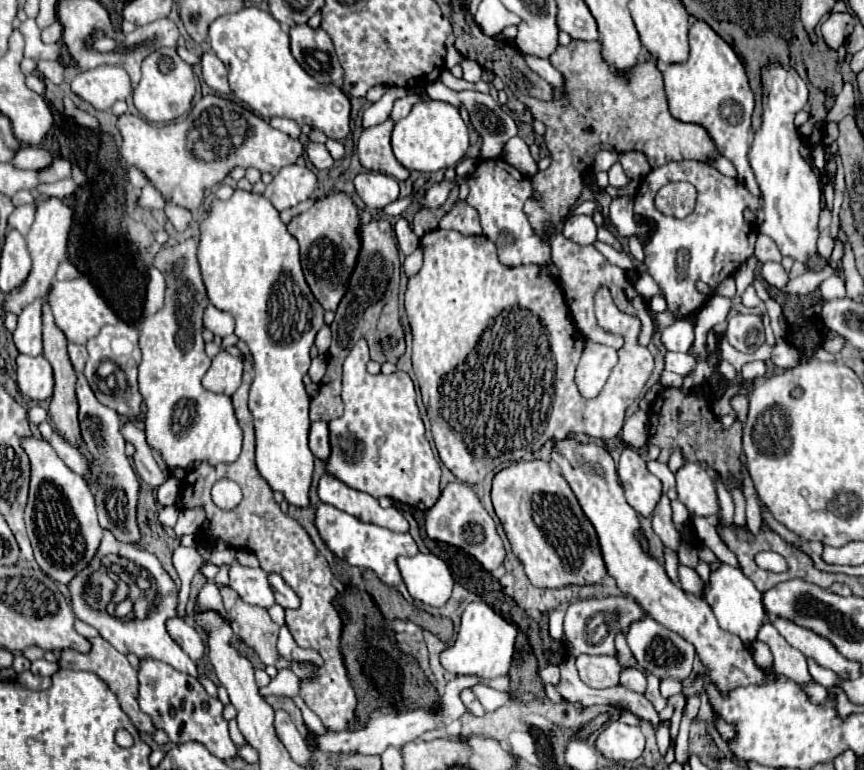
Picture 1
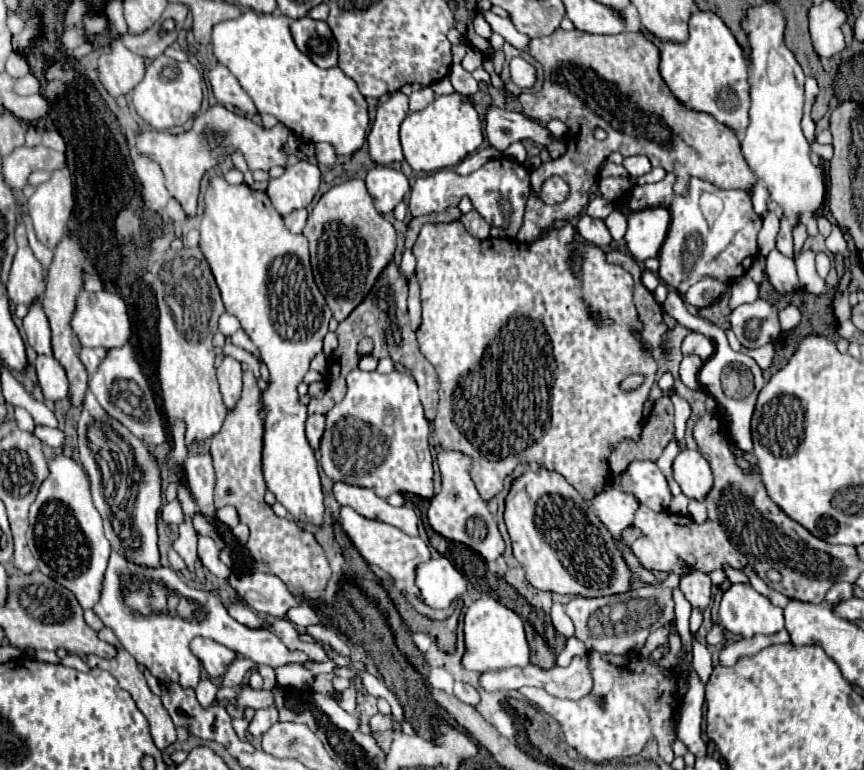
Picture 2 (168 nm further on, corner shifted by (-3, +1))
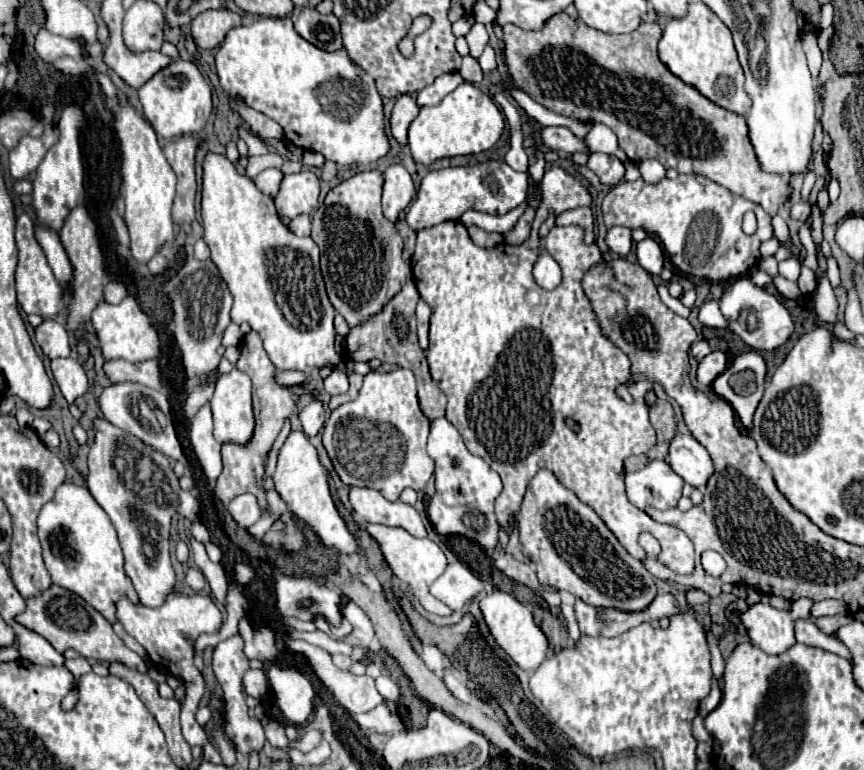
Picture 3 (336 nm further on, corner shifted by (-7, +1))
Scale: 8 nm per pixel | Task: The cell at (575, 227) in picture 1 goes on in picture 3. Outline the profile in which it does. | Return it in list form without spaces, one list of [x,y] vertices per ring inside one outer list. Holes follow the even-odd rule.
[[[611,227],[611,229],[607,229],[605,243],[607,243],[607,247],[609,247],[613,253],[625,257],[625,255],[629,253],[631,245],[633,245],[631,231],[629,231],[627,227]]]

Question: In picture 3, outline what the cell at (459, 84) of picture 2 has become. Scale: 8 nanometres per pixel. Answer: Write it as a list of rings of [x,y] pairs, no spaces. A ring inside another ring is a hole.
[[[471,55],[463,57],[463,65],[461,65],[461,69],[459,69],[459,75],[461,75],[467,83],[473,83],[473,85],[483,79],[483,71],[481,71],[479,63],[477,63]]]

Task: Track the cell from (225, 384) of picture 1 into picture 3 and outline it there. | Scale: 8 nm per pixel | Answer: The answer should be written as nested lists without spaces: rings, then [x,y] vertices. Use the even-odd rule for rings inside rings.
[[[237,367],[231,369],[227,375],[221,375],[215,385],[211,409],[215,421],[213,435],[219,443],[247,443],[255,427],[249,375],[241,373]]]

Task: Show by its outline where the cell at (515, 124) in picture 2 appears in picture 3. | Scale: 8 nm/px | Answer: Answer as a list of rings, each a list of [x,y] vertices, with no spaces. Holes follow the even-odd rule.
[[[541,127],[537,129],[537,135],[541,143],[551,149],[551,151],[563,151],[563,153],[577,153],[577,151],[587,151],[587,145],[579,141],[569,129],[565,127]]]

